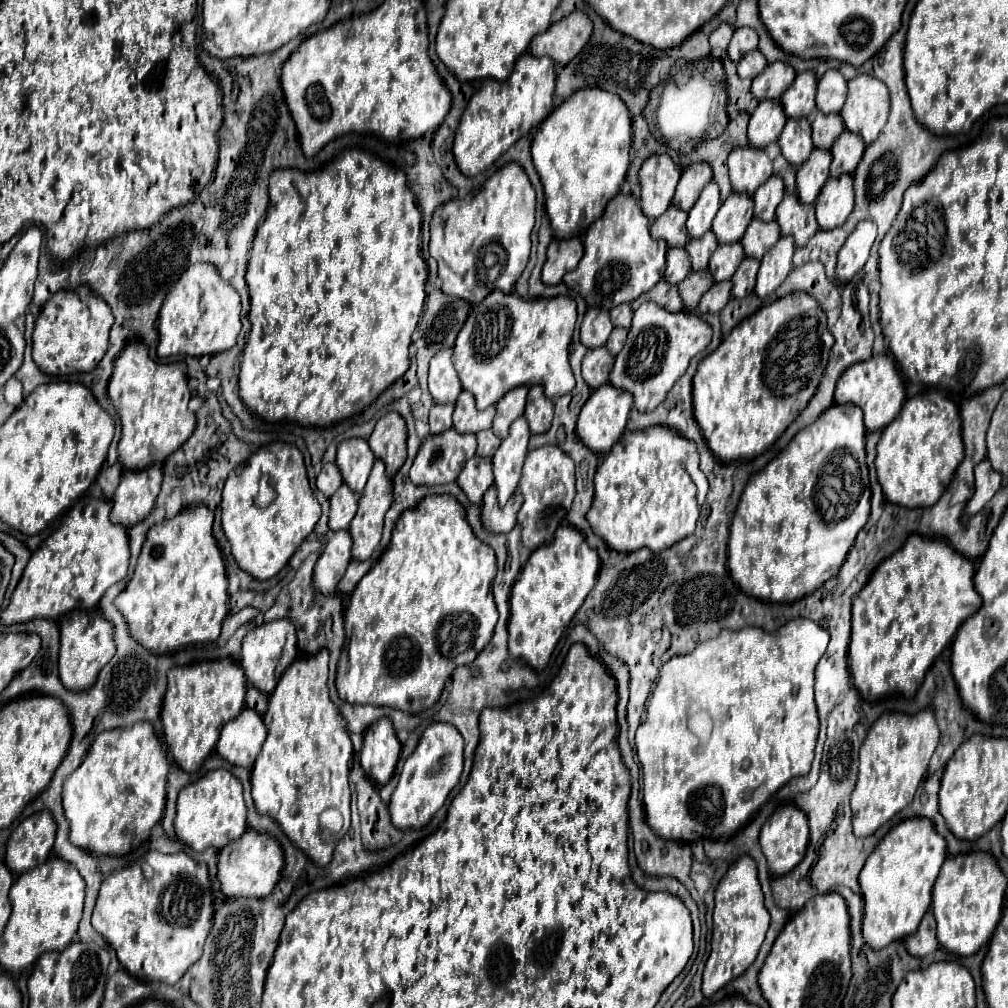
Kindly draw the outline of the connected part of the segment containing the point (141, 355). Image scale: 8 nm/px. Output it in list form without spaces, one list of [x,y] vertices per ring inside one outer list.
[[[130,343],[118,359],[114,361],[114,371],[108,381],[108,395],[112,399],[112,405],[116,407],[122,423],[122,439],[118,443],[118,455],[124,465],[124,469],[144,469],[148,465],[162,465],[168,455],[172,455],[176,449],[180,449],[188,437],[196,429],[196,415],[190,411],[190,389],[186,381],[186,365],[184,363],[156,363],[148,357],[148,347],[144,343]]]

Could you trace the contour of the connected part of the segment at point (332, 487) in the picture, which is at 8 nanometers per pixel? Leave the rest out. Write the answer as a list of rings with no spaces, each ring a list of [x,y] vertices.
[[[324,463],[320,475],[316,477],[316,487],[322,491],[326,497],[332,497],[332,493],[342,485],[342,475],[336,467],[336,463]]]

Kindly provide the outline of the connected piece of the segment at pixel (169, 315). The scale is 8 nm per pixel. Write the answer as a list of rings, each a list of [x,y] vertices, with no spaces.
[[[210,263],[190,265],[166,295],[158,317],[158,357],[214,355],[234,347],[240,333],[240,297]]]

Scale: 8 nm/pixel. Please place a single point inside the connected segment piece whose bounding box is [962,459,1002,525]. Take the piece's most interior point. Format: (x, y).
(988, 481)

